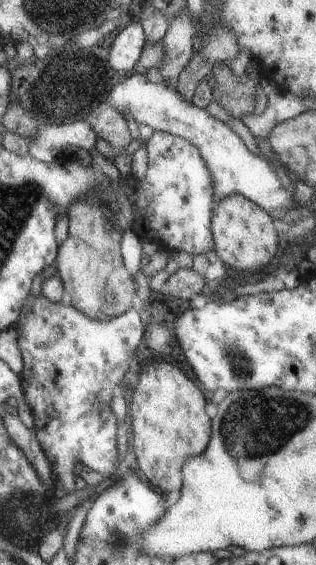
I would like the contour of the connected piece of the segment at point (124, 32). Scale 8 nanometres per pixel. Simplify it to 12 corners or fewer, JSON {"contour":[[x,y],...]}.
{"contour":[[132,20],[114,37],[106,65],[118,74],[139,61],[141,24]]}

